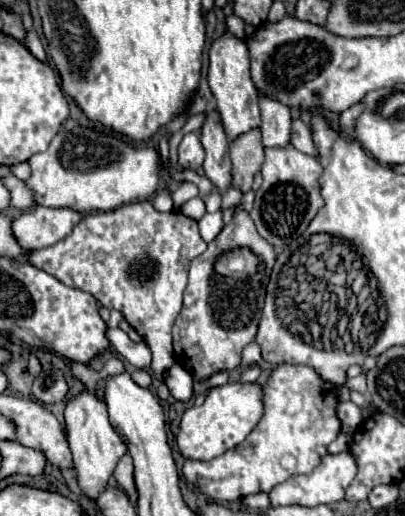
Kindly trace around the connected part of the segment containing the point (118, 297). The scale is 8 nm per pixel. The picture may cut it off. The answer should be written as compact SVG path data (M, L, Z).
M139 201L139 203L123 205L115 211L85 215L67 237L63 237L61 241L57 241L51 247L33 251L27 261L29 261L29 265L51 273L61 283L91 293L103 307L121 311L123 317L127 319L127 323L149 345L149 349L153 353L151 371L155 373L157 379L161 379L163 373L167 371L167 367L171 367L175 363L171 329L173 329L173 323L175 323L175 319L181 311L181 305L183 305L183 291L187 287L187 271L189 271L191 261L195 257L199 257L205 251L205 247L207 247L207 243L199 237L197 221L193 221L187 215L177 213L177 211L161 213L161 211L153 209L151 201Z

